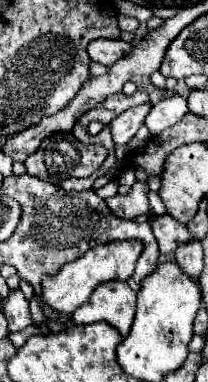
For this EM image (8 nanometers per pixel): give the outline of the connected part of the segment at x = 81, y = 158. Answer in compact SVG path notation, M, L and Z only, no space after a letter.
M47 137L37 153L31 153L25 161L25 167L27 167L27 173L29 175L37 175L45 181L51 181L51 183L59 183L63 179L69 179L69 177L89 177L93 175L105 161L107 153L105 153L105 147L101 145L81 145L81 141L77 139L63 139L63 137Z

